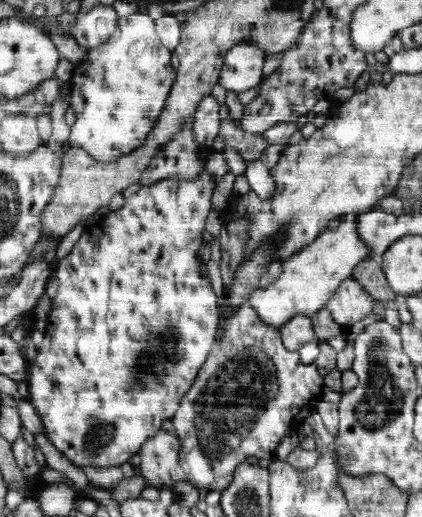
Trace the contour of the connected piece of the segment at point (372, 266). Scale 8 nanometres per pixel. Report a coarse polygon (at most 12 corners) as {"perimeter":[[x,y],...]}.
{"perimeter":[[364,260],[351,278],[376,301],[398,296],[379,260]]}

